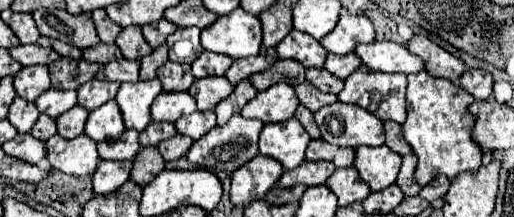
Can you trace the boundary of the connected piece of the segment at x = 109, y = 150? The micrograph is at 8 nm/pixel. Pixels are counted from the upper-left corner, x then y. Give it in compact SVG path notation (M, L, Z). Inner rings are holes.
M126 129L118 139L114 141L100 141L98 143L98 155L100 159L134 159L140 151L138 145L138 131Z

